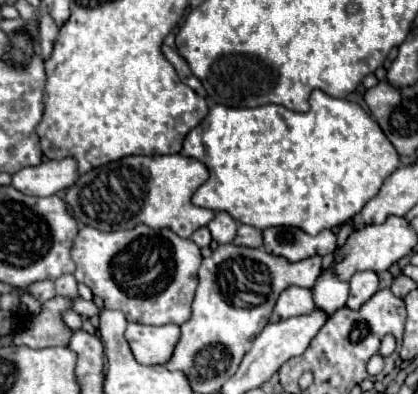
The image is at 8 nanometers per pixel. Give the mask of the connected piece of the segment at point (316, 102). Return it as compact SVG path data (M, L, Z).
M313 90L311 98L309 98L309 104L311 104L311 108L307 112L293 112L293 110L289 110L285 106L277 106L277 104L267 104L267 106L257 106L257 108L229 108L229 106L221 106L221 104L213 106L209 110L207 118L187 134L187 138L183 142L183 150L181 150L183 156L191 156L191 158L201 160L211 172L205 186L201 186L195 192L193 204L201 206L201 208L209 208L209 210L225 210L235 220L239 220L243 224L249 224L249 226L255 226L259 230L265 230L269 226L295 226L295 228L305 230L307 234L319 234L321 230L331 230L331 228L337 228L337 226L343 226L343 224L351 222L351 218L355 214L359 214L361 208L377 194L383 180L401 166L399 154L397 154L395 146L389 142L389 138L383 134L379 124L357 102L331 98L323 90Z

